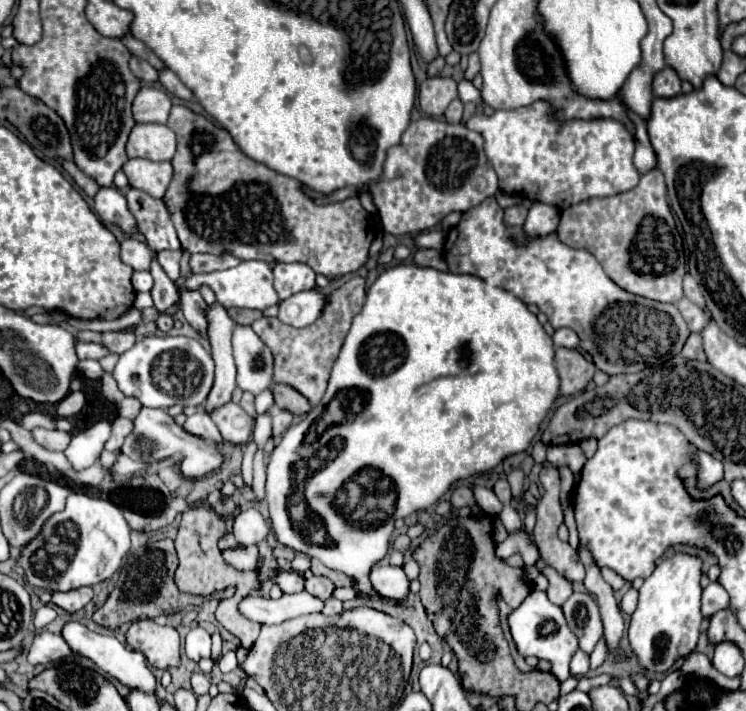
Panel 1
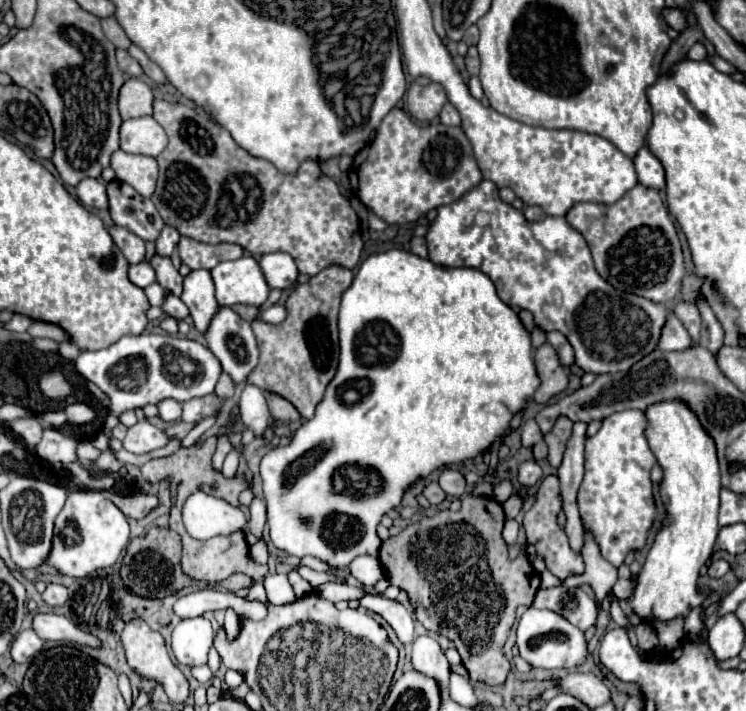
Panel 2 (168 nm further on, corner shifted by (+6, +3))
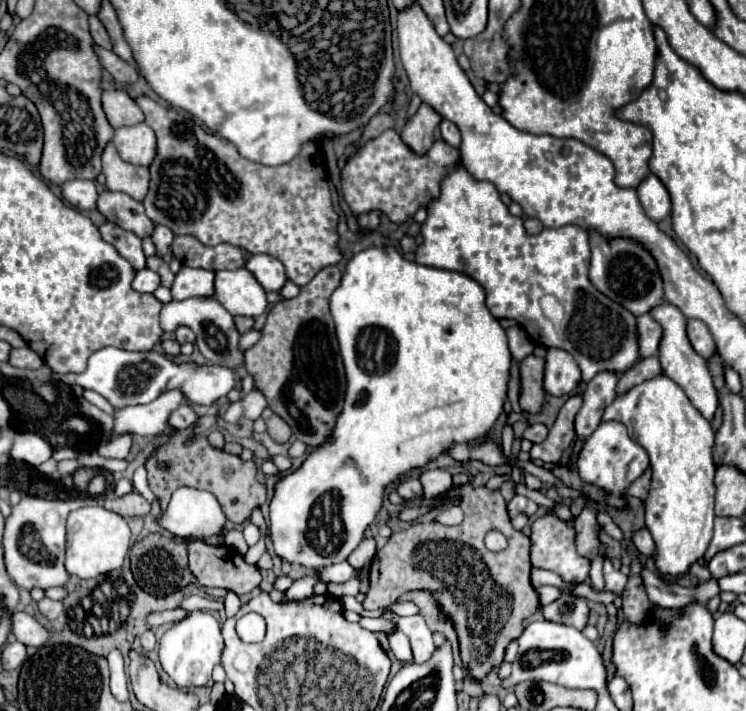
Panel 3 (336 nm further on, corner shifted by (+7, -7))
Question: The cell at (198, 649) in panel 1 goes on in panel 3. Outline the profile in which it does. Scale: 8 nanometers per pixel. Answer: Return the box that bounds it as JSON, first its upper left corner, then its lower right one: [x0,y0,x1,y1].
[159,610,223,688]

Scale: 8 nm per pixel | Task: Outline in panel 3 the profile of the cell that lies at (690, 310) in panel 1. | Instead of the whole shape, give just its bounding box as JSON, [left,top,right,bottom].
[687,320,715,360]

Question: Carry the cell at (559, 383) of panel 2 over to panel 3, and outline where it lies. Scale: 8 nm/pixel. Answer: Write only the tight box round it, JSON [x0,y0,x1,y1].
[519,354,545,414]

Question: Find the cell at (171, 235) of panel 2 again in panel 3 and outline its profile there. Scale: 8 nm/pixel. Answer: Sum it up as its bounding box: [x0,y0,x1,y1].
[151,226,175,256]

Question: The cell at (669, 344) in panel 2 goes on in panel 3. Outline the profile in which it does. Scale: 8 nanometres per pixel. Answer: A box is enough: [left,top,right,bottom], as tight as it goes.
[637,314,663,358]

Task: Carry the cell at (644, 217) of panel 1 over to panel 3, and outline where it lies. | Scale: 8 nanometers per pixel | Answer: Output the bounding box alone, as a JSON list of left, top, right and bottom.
[589,232,663,316]

